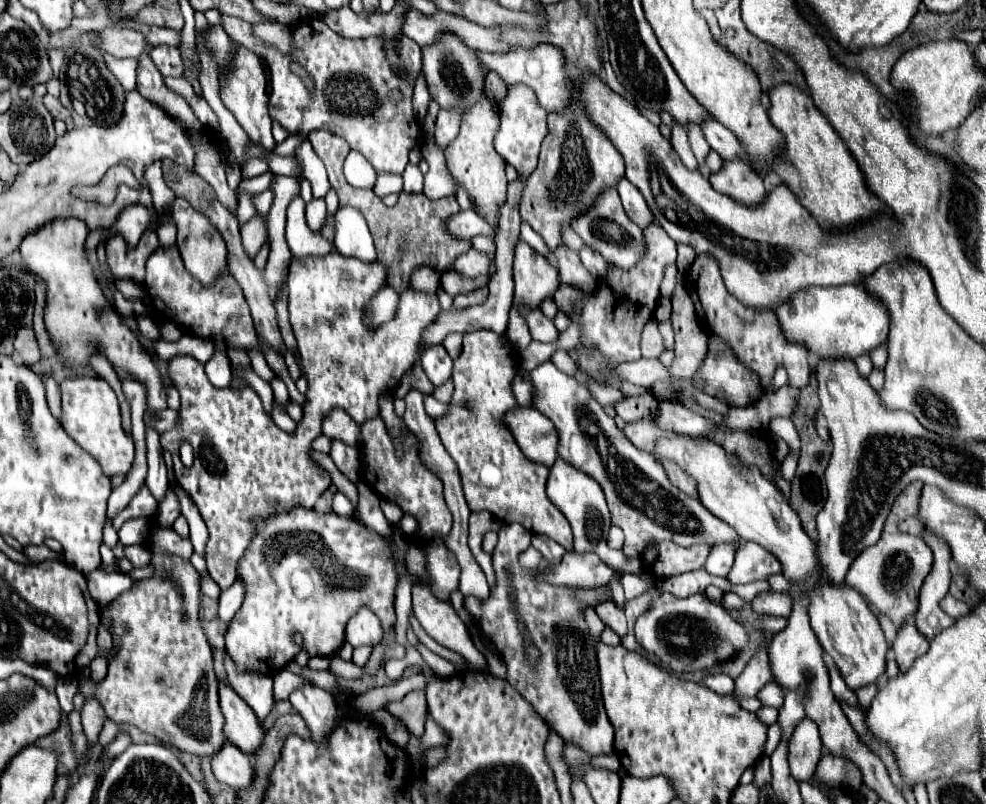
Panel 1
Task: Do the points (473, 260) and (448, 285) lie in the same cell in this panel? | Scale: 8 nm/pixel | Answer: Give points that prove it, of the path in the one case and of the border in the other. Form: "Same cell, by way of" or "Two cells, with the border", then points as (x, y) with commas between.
Two cells, with the border (452, 269), (469, 278), (489, 275)

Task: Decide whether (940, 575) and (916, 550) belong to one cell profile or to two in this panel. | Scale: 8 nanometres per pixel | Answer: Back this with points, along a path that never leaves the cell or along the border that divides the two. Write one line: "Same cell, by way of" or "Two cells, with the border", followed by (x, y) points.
Two cells, with the border (912, 616), (918, 610), (920, 589), (924, 579), (930, 574), (933, 565), (932, 549), (930, 549), (930, 546), (921, 536)

